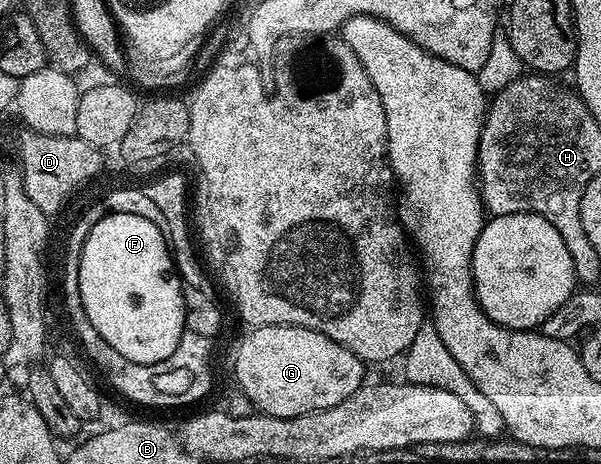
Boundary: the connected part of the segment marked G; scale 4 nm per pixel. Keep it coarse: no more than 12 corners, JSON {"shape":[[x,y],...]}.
{"shape":[[254,327],[236,383],[302,417],[365,386],[366,364],[305,327]]}

